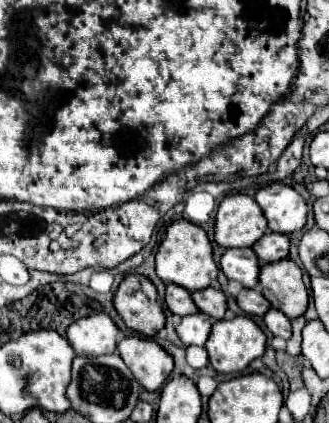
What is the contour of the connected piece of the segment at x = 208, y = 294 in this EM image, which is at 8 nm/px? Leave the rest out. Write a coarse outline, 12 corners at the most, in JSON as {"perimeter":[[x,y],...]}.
{"perimeter":[[207,287],[191,293],[197,309],[223,319],[227,301],[223,291]]}

